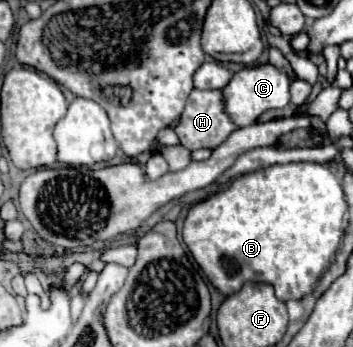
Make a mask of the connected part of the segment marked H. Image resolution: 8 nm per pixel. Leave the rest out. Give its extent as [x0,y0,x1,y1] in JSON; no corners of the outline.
[174,89,238,149]

